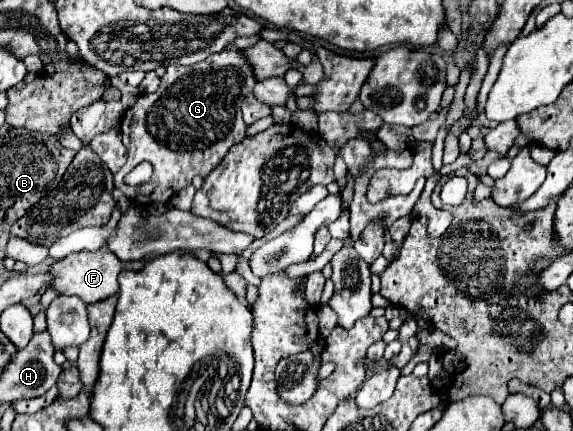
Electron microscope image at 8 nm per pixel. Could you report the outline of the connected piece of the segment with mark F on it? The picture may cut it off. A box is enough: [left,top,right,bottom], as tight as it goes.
[51,249,143,305]

